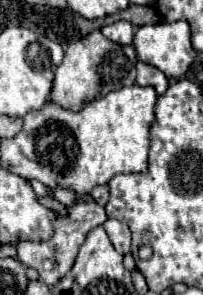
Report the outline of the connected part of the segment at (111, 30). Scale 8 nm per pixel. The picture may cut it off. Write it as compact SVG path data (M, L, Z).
M116 21L112 25L106 25L100 29L110 41L116 41L120 45L130 45L132 37L134 37L134 29L128 21Z

